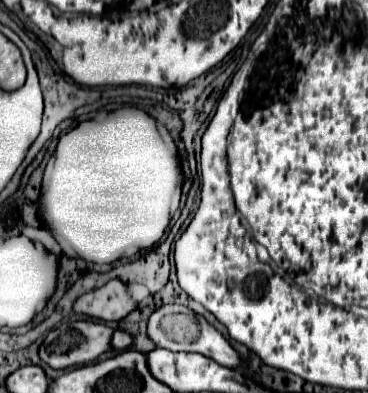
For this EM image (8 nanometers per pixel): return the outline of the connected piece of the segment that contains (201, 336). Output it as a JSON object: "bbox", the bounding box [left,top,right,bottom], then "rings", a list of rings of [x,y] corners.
{"bbox":[148,306,244,368],"rings":[[[162,306],[158,308],[150,320],[148,320],[148,336],[152,342],[156,342],[156,346],[172,350],[172,352],[198,352],[204,354],[212,360],[216,360],[218,364],[226,366],[226,368],[240,368],[244,366],[244,362],[240,360],[238,352],[230,346],[230,342],[212,326],[204,320],[204,316],[198,316],[196,312],[192,312],[186,306]]]}

